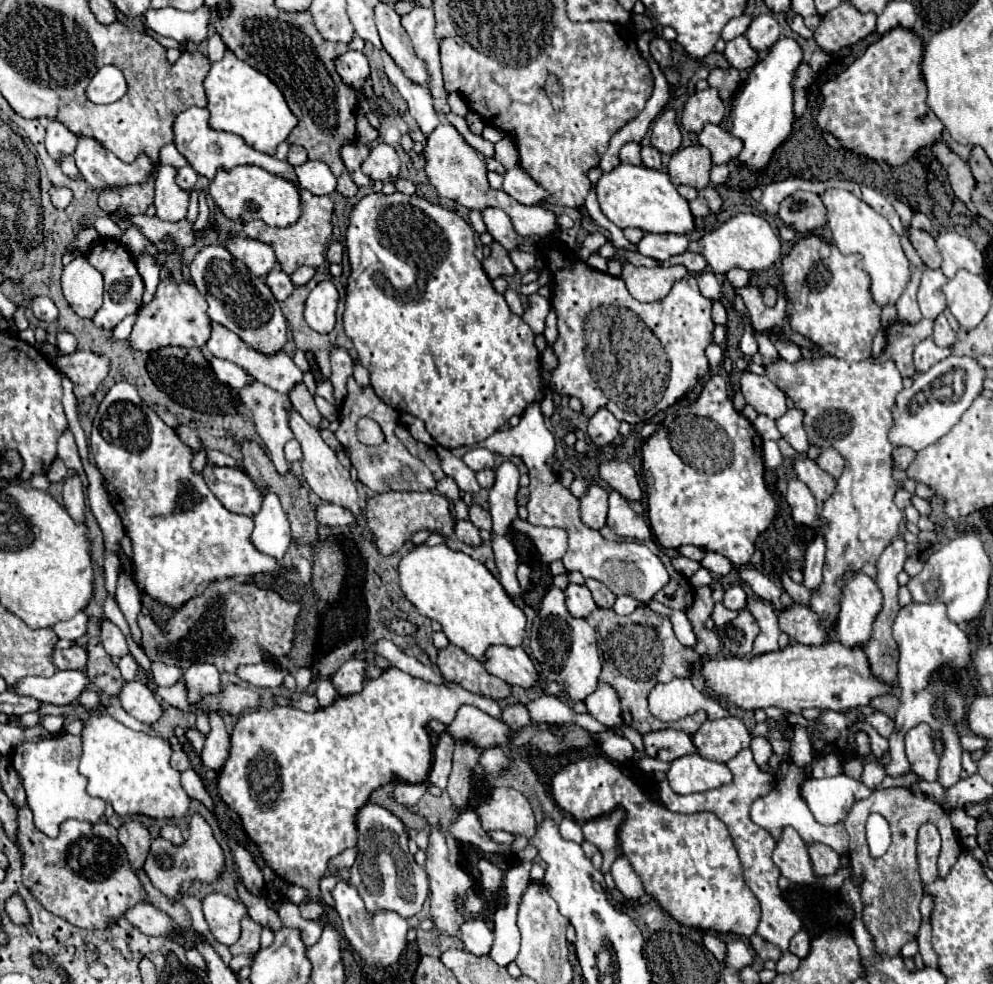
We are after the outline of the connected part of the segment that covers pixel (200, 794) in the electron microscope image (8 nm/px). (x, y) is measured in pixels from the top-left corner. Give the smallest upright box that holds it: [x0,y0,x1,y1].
[181,768,213,812]

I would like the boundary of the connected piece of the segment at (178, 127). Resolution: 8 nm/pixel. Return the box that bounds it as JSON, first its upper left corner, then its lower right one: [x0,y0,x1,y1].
[173,108,297,184]

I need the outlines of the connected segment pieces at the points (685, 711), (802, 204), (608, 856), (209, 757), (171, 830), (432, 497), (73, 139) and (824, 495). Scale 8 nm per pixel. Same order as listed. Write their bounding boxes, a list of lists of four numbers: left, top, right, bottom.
[[649,678,729,722],[779,192,827,232],[581,812,621,874],[201,712,229,770],[161,826,185,846],[365,490,499,578],[47,120,77,164],[793,458,837,504]]

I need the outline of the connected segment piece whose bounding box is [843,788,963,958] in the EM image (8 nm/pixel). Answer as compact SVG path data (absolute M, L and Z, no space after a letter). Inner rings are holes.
M907 788L875 790L869 798L859 800L851 808L847 822L843 822L845 830L851 838L849 840L849 858L851 858L851 866L855 870L853 884L857 886L857 890L861 894L861 902L863 902L863 924L869 930L869 934L873 936L875 952L879 958L899 956L901 948L919 932L919 924L921 924L919 904L925 894L925 886L923 886L921 876L917 874L917 830L925 822L935 824L941 834L943 846L939 852L937 868L939 868L941 878L945 878L951 872L953 864L957 862L963 846L951 824L947 810L943 810L941 806L935 806L935 802L917 798ZM873 812L879 812L881 816L885 816L889 820L889 826L893 832L893 842L881 858L873 858L869 854L869 846L867 846L867 838L865 838L865 822L867 822L869 814L873 814Z

